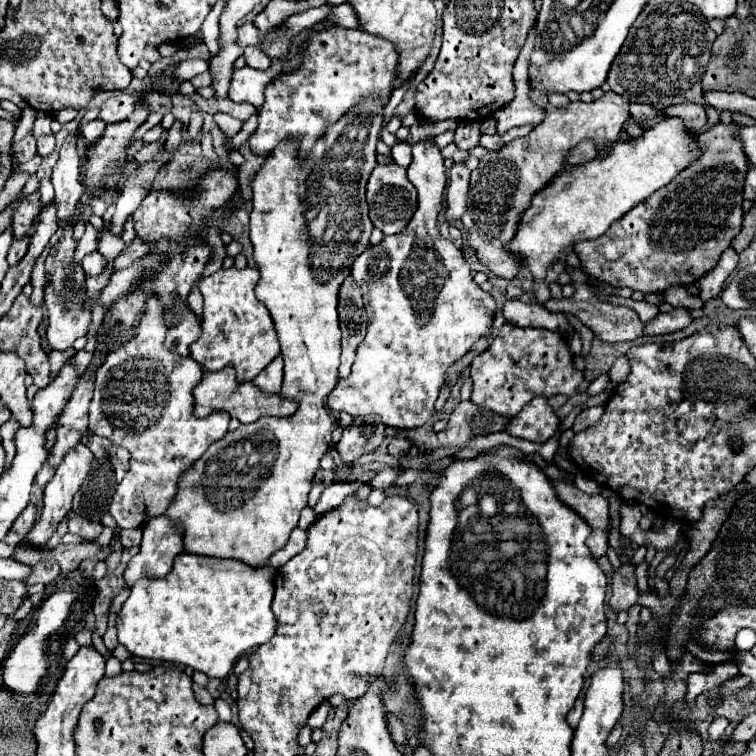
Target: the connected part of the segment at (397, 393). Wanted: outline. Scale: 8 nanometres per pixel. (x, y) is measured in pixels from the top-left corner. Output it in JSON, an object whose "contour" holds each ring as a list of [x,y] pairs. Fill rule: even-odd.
{"contour":[[[433,136],[413,144],[413,162],[407,168],[407,176],[419,194],[419,208],[409,226],[405,226],[403,232],[385,236],[381,244],[369,246],[351,266],[351,276],[361,284],[363,298],[367,300],[365,310],[369,314],[369,326],[365,340],[357,348],[351,374],[339,380],[327,400],[329,408],[335,412],[349,412],[351,416],[377,414],[383,424],[395,428],[417,428],[435,418],[435,400],[447,368],[461,360],[479,338],[491,334],[497,310],[493,296],[481,290],[471,278],[471,268],[463,258],[463,252],[439,234],[437,214],[441,210],[447,176],[441,148],[435,144]]]}

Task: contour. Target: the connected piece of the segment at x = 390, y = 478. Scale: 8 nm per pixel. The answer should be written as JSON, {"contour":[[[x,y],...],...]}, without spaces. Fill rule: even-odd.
{"contour":[[[385,468],[385,470],[381,470],[375,478],[371,478],[369,484],[371,484],[373,488],[387,488],[387,486],[391,486],[391,484],[399,478],[401,472],[403,472],[403,470],[397,470],[397,468]]]}

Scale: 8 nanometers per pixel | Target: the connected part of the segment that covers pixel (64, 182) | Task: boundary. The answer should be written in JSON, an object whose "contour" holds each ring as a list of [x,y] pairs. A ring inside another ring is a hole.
{"contour":[[[71,134],[59,150],[59,162],[53,168],[51,182],[55,186],[57,200],[57,216],[61,220],[71,220],[75,212],[75,204],[83,194],[83,186],[79,182],[79,154],[75,150],[75,136]]]}

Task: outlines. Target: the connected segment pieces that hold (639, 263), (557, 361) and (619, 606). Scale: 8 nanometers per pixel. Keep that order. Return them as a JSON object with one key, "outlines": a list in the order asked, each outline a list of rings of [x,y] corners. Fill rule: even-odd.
{"outlines":[[[[717,124],[703,134],[697,134],[703,146],[703,156],[689,164],[673,182],[665,188],[653,192],[645,202],[631,208],[623,218],[611,224],[611,228],[597,240],[577,242],[575,252],[583,268],[601,282],[613,286],[629,286],[641,292],[663,292],[669,286],[683,286],[697,282],[707,274],[721,258],[721,254],[731,246],[731,240],[739,234],[743,224],[743,186],[749,162],[745,158],[741,138],[737,138],[735,128],[739,124]]],[[[505,324],[489,350],[475,356],[469,366],[473,378],[471,402],[501,416],[515,416],[535,396],[575,396],[585,382],[583,372],[573,368],[573,356],[563,336],[543,328],[517,328]],[[523,368],[523,370],[521,370]]],[[[625,564],[621,570],[617,570],[613,574],[613,598],[609,600],[611,608],[619,610],[627,610],[633,604],[637,604],[637,582],[635,582],[635,566],[633,564]]]]}

